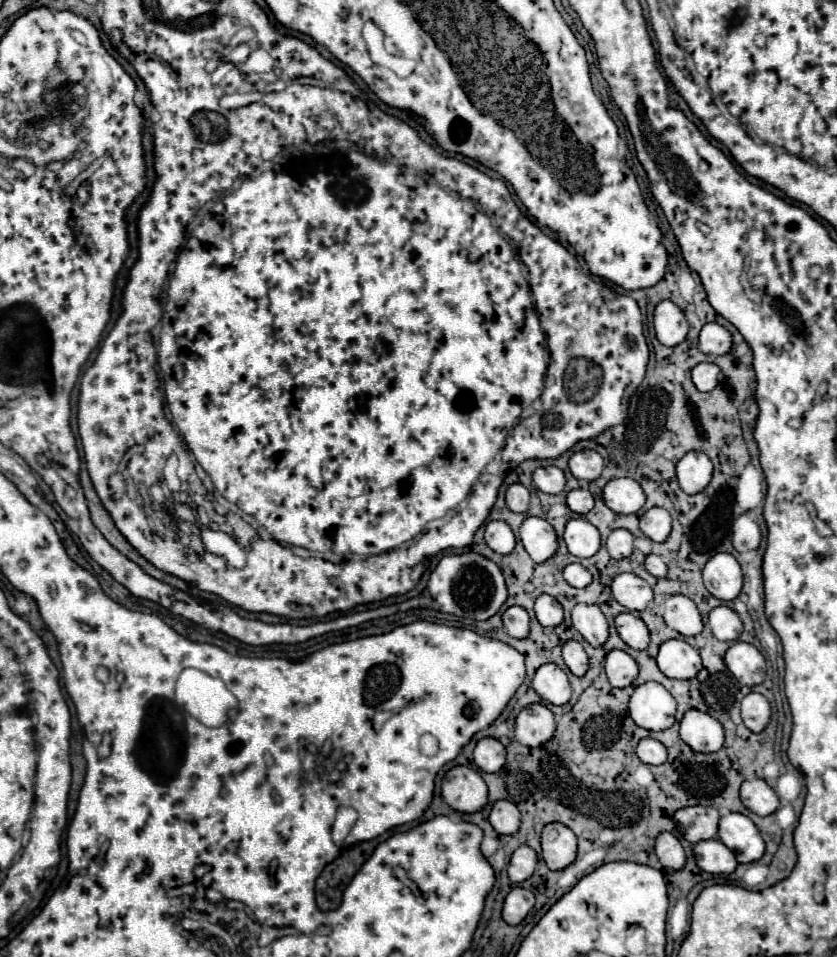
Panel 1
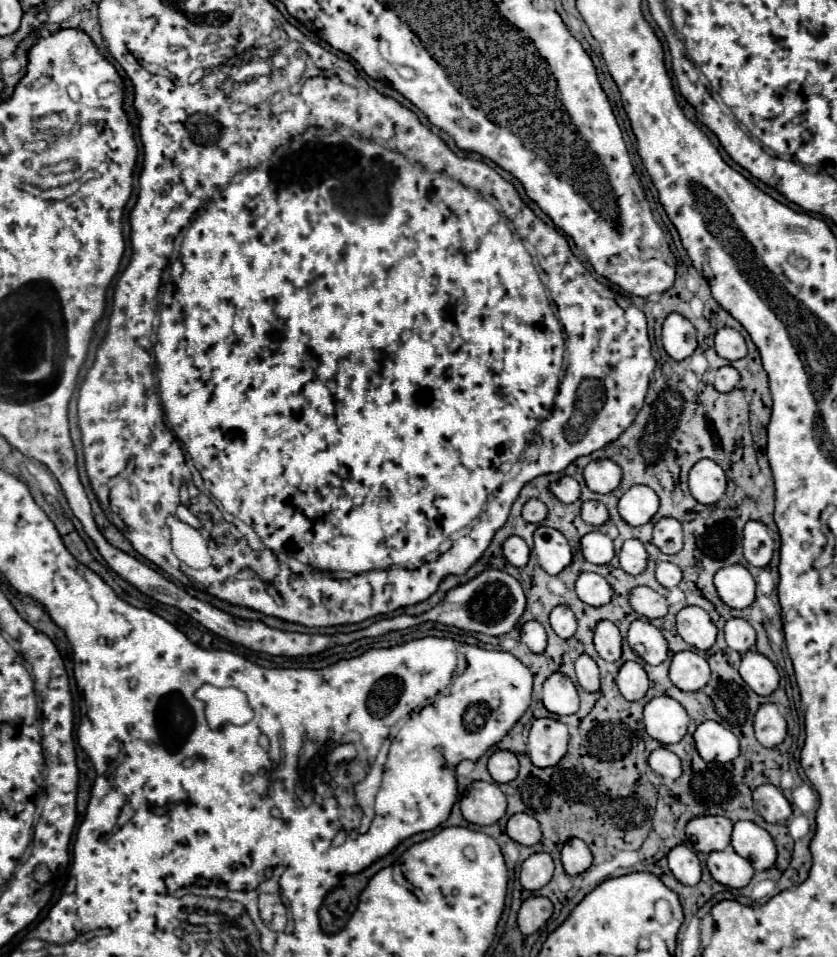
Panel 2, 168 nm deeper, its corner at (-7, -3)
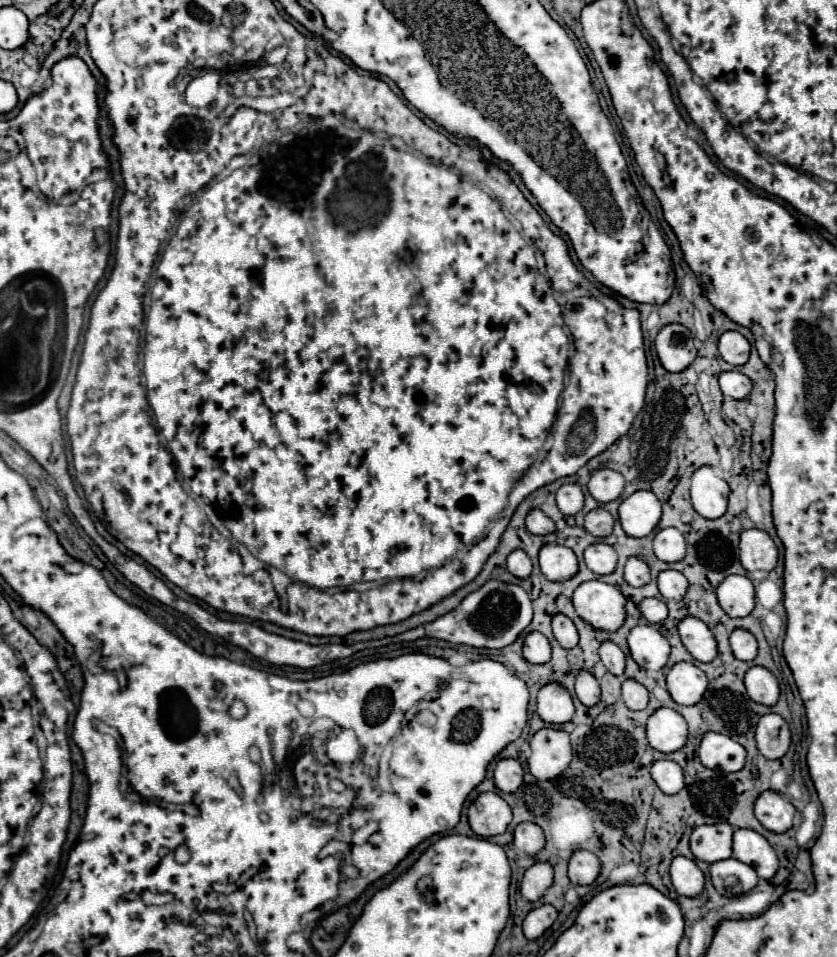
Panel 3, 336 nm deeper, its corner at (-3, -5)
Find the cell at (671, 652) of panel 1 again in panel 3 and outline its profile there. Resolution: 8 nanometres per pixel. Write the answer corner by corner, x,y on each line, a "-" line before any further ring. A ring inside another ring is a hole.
680,661
670,669
666,683
672,699
680,705
698,703
708,687
708,679
704,671
686,661

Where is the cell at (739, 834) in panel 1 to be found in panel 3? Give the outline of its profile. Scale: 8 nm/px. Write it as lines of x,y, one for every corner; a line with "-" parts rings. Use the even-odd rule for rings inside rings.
736,829
734,831
734,857
758,873
762,879
772,879
778,869
778,857
776,851
772,851
772,845
756,831
752,829

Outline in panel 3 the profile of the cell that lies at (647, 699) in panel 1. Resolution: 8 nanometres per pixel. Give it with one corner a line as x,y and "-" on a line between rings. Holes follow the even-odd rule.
660,707
660,711
654,711
646,725
648,743
662,753
678,751
686,743
688,725
684,717
668,707

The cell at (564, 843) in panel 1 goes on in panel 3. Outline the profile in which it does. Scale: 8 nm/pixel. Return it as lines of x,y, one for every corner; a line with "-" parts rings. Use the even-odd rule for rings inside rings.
578,849
572,853
568,863
568,877
576,885
590,885
600,873
600,861
594,853

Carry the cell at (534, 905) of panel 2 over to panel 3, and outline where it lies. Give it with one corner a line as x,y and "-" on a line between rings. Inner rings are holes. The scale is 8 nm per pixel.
552,905
534,907
534,909
524,917
524,923
522,923
524,937
526,937
526,939
536,939
536,937
540,937
540,935
556,921
556,915
558,915
558,911
556,911

